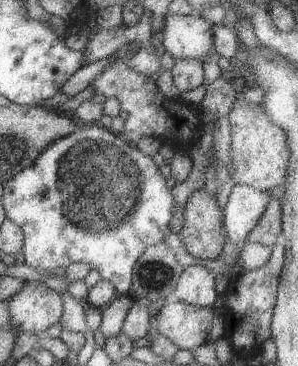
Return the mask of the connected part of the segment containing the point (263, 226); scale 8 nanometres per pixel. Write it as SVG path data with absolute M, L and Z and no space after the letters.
M276 197L269 198L269 204L265 206L265 212L261 214L257 226L249 232L249 242L273 247L282 240L282 201Z

